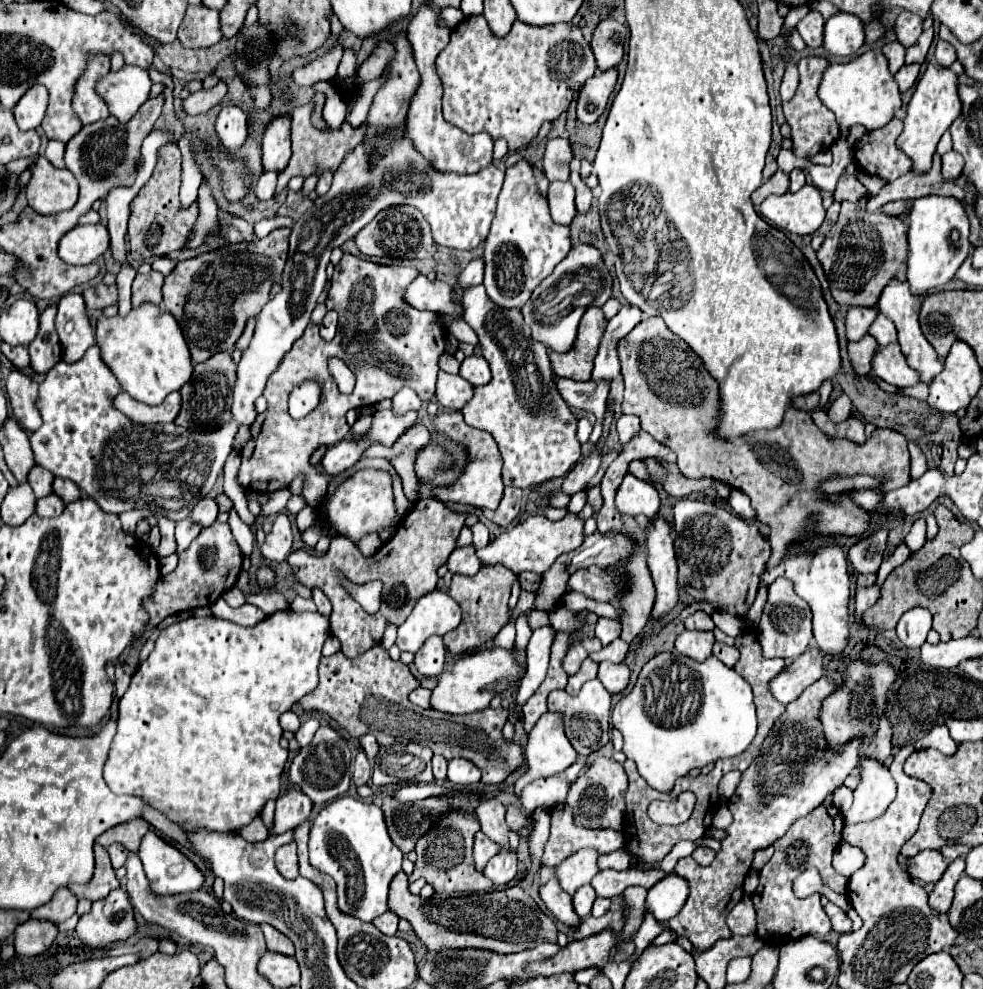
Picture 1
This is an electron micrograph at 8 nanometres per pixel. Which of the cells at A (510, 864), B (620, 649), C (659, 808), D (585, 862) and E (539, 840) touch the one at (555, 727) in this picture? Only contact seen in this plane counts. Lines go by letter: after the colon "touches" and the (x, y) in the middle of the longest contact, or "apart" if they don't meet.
A: apart
B: apart
C: apart
D: apart
E: apart

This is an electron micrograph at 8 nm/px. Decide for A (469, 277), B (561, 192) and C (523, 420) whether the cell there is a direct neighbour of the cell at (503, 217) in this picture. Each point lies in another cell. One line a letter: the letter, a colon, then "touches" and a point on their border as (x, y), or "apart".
A: touches (483, 269)
B: touches (552, 217)
C: touches (490, 297)

